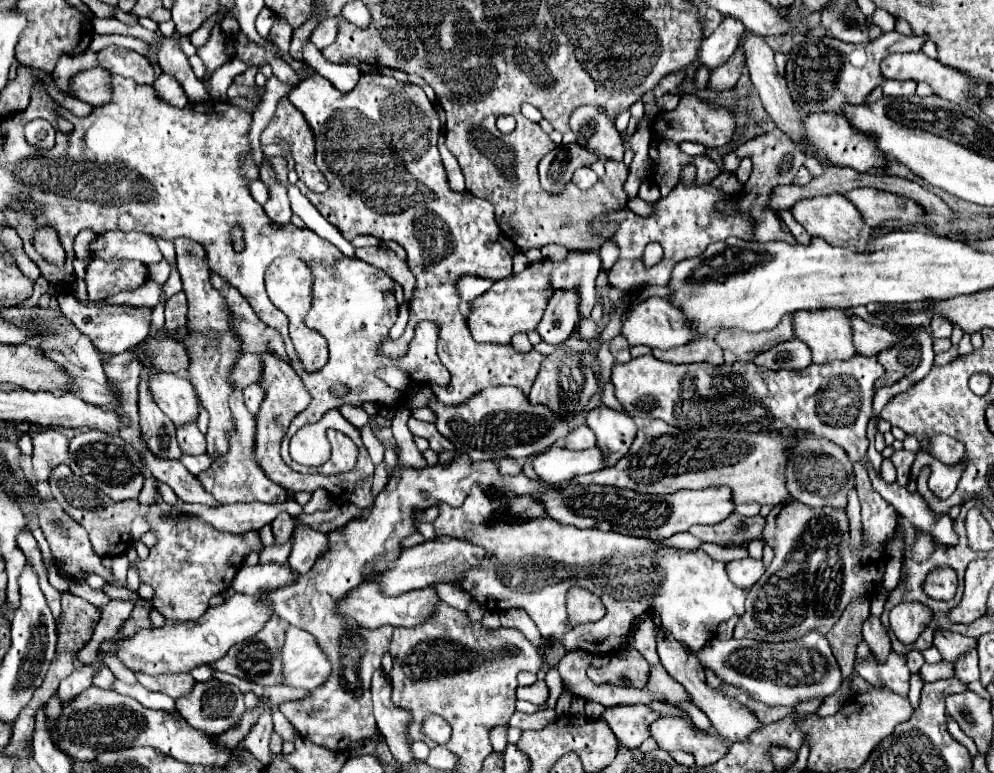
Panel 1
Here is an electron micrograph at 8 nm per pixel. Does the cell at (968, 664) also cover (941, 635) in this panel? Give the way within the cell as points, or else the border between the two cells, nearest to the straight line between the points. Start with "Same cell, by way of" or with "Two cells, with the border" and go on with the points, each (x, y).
Two cells, with the border (955, 663), (956, 660), (959, 660), (959, 655), (964, 655), (967, 651), (971, 651), (971, 649), (976, 646)

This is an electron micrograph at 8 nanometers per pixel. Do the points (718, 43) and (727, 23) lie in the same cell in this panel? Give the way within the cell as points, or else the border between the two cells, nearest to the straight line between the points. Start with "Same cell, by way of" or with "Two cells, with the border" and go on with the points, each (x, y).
Same cell, by way of (727, 35)

